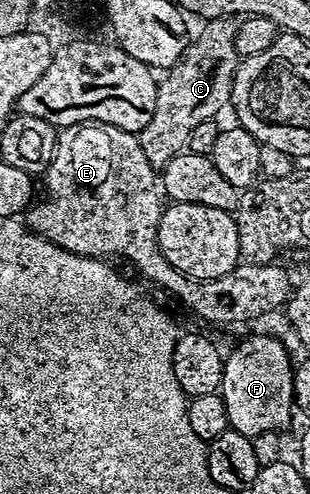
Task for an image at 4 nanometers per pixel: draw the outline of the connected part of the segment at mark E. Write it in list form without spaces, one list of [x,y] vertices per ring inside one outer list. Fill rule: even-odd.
[[[79,120],[76,124],[65,125],[58,132],[54,157],[46,167],[44,179],[46,197],[42,201],[39,199],[31,203],[24,216],[24,223],[30,231],[54,241],[56,246],[75,252],[78,256],[119,256],[120,259],[127,260],[144,279],[159,284],[166,292],[171,292],[192,315],[199,316],[206,324],[242,324],[245,320],[254,320],[273,308],[281,309],[292,291],[292,280],[286,277],[285,270],[278,262],[242,262],[228,274],[220,274],[220,278],[194,280],[177,272],[166,261],[164,254],[158,249],[158,222],[162,217],[163,205],[158,204],[158,196],[154,193],[156,170],[148,162],[135,133],[125,132],[99,120]]]

